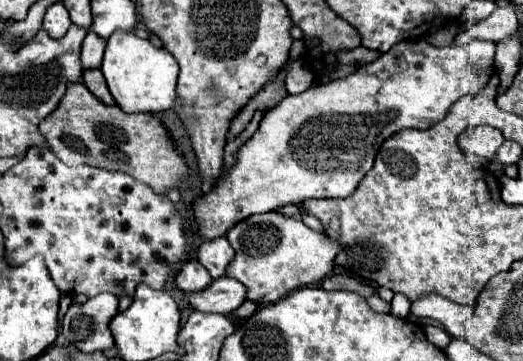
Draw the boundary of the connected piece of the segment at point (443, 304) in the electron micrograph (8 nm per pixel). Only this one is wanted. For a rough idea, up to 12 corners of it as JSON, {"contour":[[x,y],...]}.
{"contour":[[437,294],[411,304],[409,320],[435,318],[465,338],[473,310]]}

